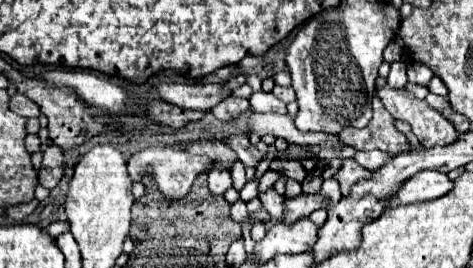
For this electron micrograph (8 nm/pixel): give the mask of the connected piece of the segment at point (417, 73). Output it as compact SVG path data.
M409 62L409 64L407 64L407 76L409 76L409 82L427 86L427 84L431 82L431 78L433 78L433 72L431 72L429 66L425 66L425 64Z

